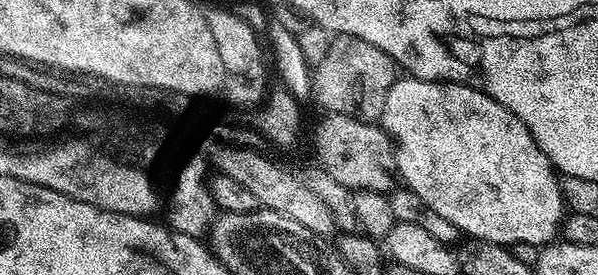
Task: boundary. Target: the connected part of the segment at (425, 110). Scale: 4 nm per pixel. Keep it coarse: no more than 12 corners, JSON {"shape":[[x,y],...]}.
{"shape":[[398,77],[404,186],[462,236],[558,238],[558,172],[462,83]]}

